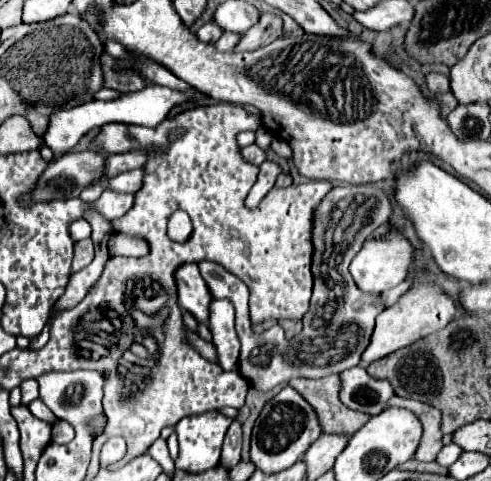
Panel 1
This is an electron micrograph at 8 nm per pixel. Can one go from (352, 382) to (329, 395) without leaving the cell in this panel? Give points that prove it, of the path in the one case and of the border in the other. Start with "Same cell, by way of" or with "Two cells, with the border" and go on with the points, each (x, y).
Two cells, with the border (340, 375), (342, 380), (340, 387), (341, 402), (347, 408), (364, 412), (366, 415), (370, 415), (370, 417)

